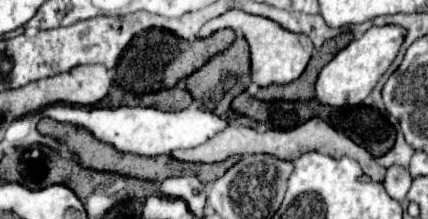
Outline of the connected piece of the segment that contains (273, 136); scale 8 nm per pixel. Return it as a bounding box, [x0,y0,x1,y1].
[171,118,385,184]

